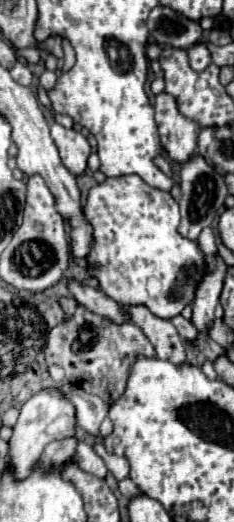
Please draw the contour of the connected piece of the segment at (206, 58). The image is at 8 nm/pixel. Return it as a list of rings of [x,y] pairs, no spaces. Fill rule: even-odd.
[[[205,40],[195,42],[195,44],[187,50],[187,56],[189,56],[189,64],[191,64],[191,68],[197,70],[197,72],[205,70],[205,68],[211,64],[211,52],[209,52]]]

